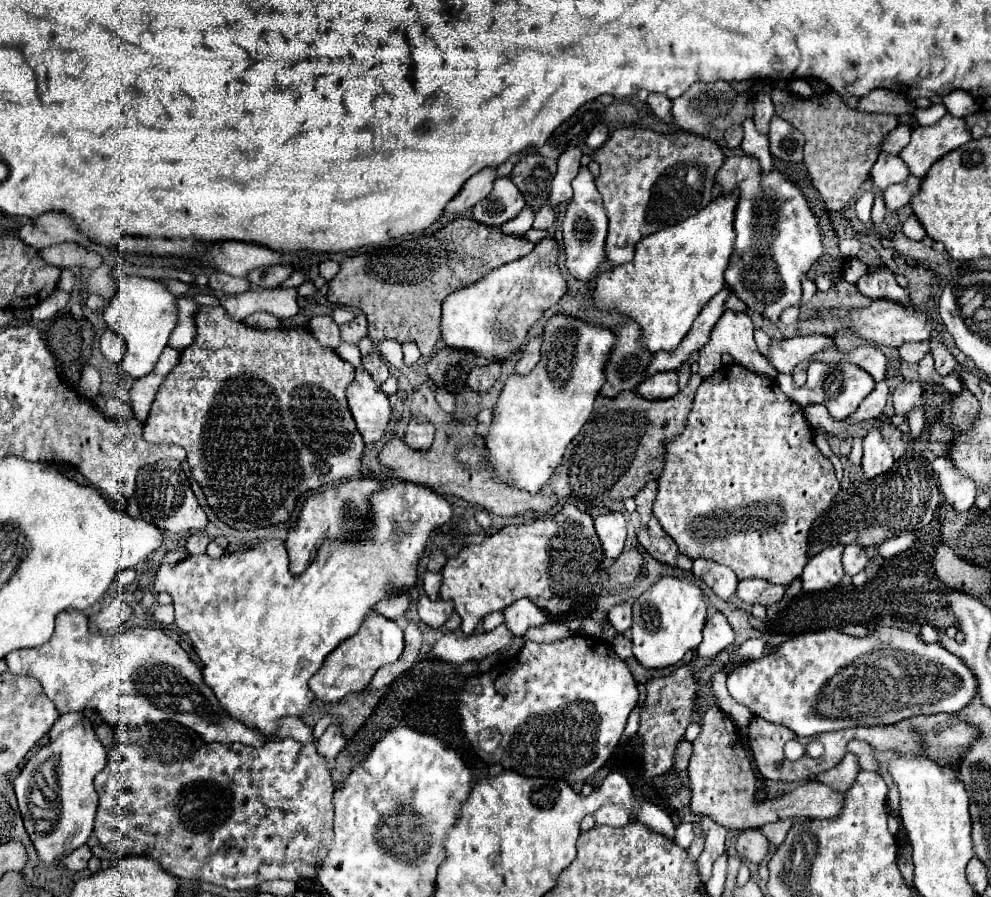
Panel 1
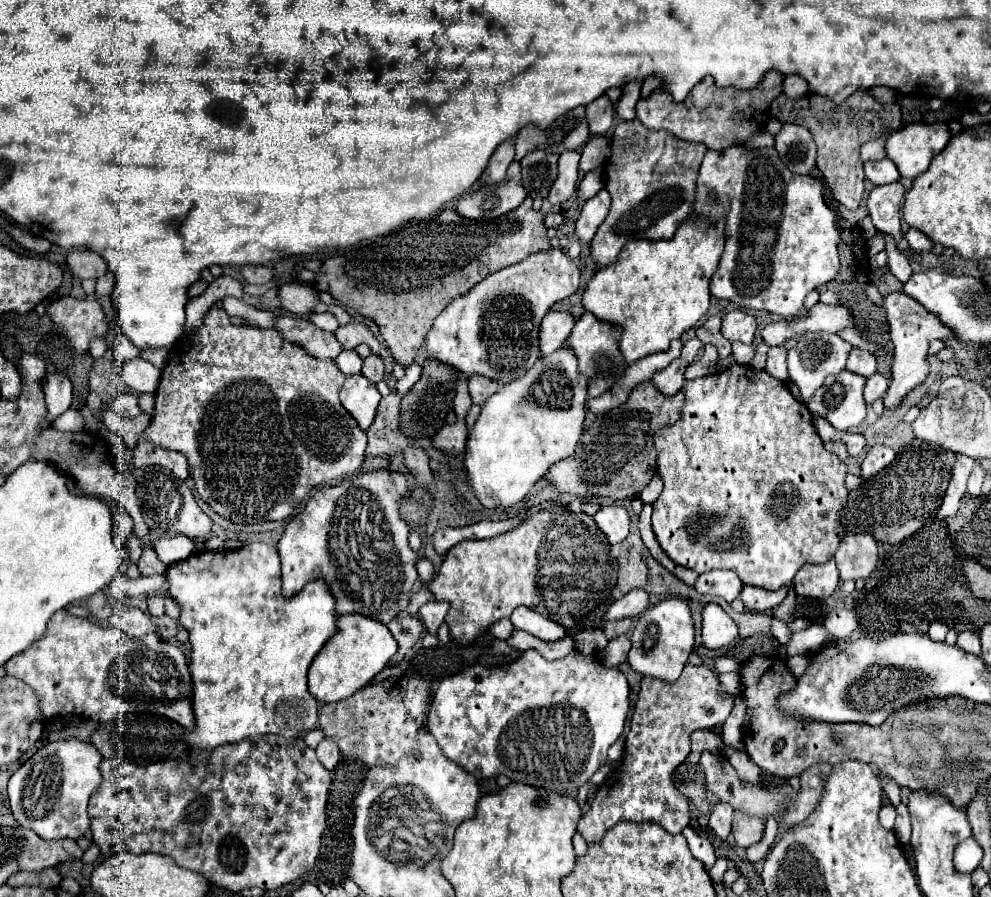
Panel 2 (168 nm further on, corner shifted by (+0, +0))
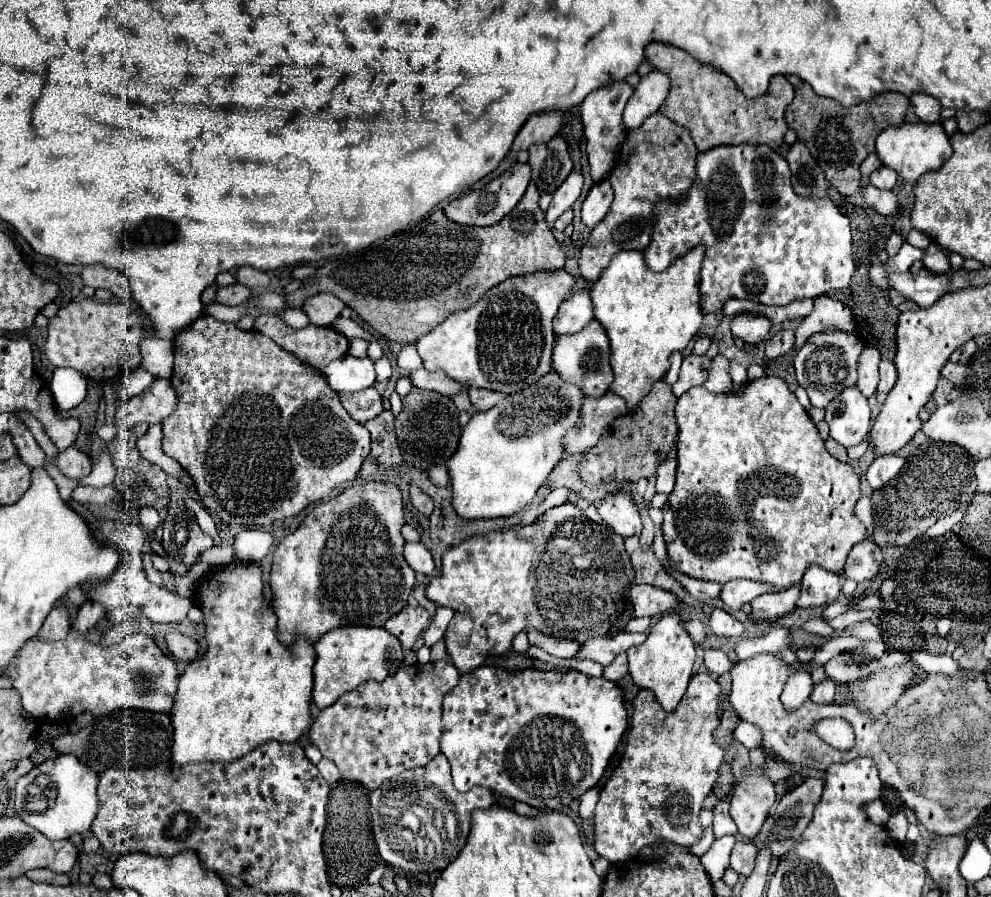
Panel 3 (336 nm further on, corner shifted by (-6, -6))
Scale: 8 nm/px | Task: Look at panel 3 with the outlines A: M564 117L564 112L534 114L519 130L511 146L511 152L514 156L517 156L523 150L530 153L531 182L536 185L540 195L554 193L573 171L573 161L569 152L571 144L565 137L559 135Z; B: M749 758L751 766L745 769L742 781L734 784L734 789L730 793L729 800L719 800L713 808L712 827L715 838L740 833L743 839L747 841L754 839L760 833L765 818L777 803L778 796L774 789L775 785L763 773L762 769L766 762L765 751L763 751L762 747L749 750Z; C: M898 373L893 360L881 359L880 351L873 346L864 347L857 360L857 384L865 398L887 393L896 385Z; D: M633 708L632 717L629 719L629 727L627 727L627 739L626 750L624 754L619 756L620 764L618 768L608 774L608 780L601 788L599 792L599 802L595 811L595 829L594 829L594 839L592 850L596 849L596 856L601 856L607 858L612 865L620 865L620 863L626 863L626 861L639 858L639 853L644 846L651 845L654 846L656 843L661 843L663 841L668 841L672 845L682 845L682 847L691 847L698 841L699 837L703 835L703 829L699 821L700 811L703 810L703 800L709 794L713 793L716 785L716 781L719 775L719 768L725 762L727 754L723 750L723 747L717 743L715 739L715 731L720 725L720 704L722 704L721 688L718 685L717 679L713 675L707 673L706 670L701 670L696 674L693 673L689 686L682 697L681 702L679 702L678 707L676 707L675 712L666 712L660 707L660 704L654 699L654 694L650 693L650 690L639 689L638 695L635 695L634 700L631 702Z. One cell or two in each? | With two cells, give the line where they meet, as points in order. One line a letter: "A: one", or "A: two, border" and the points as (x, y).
A: two, border (558, 135), (556, 134), (548, 141), (536, 142), (528, 150)
B: two, border (729, 800), (728, 813), (735, 824), (737, 832)
C: two, border (881, 359), (878, 365), (877, 392)
D: one

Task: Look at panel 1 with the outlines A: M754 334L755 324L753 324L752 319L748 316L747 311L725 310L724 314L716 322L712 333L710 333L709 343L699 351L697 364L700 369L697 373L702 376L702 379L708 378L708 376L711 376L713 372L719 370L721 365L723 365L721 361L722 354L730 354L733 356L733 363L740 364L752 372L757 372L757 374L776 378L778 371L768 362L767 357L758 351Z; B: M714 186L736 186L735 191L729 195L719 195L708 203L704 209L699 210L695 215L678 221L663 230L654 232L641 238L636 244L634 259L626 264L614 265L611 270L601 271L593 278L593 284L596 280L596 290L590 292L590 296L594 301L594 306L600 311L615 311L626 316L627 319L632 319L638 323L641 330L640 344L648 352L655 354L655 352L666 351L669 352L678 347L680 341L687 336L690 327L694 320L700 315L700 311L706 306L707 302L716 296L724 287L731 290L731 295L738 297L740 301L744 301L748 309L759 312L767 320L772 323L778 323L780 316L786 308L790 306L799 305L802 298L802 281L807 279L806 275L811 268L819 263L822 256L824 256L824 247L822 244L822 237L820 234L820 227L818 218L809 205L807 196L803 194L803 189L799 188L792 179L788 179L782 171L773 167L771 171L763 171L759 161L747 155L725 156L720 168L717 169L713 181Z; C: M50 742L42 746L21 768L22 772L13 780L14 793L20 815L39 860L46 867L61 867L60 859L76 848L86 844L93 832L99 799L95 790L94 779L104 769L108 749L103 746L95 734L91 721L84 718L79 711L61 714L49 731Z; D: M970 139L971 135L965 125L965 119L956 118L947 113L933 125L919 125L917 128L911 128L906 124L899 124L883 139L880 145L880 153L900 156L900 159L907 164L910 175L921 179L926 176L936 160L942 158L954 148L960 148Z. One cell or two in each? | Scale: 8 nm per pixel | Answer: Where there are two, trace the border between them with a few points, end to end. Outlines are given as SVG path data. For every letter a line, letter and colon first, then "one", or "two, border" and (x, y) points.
A: one
B: two, border (736, 190), (736, 202), (732, 220), (734, 233), (732, 251), (723, 272), (725, 286)
C: one
D: two, border (913, 128), (909, 140), (897, 154)

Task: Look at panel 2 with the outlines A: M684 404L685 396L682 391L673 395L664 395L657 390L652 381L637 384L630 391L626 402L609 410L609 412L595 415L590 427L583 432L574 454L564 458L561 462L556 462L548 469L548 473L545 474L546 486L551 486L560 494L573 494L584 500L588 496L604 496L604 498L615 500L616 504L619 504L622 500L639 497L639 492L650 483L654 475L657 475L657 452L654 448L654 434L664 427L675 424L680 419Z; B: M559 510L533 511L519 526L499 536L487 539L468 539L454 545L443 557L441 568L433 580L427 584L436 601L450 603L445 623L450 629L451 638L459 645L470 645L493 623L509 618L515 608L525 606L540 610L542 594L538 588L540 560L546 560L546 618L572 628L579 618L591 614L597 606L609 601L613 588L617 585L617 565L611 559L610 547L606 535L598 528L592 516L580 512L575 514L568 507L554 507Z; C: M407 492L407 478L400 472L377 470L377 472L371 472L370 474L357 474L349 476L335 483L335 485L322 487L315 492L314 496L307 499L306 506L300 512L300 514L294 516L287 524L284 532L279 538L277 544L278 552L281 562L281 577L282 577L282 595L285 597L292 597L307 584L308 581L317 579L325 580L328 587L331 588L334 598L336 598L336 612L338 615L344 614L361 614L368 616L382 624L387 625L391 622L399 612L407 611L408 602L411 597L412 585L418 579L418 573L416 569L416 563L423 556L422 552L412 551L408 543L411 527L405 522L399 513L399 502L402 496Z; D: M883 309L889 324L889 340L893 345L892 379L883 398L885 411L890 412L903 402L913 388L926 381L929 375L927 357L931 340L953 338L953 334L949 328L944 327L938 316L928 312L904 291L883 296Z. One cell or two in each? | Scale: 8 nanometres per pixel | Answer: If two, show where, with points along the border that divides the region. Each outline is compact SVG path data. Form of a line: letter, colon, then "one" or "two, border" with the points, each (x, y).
A: one
B: one
C: one
D: one

